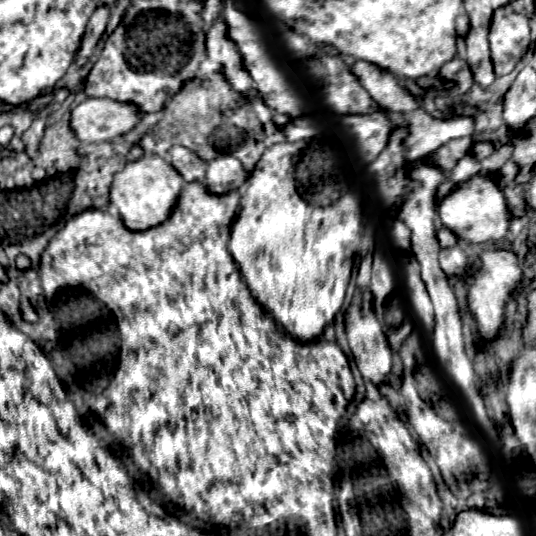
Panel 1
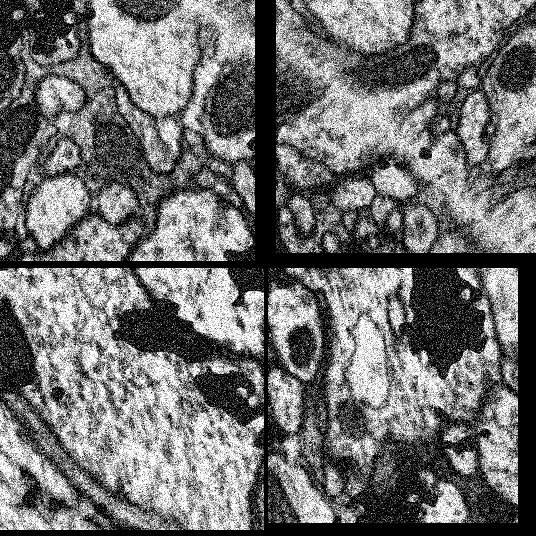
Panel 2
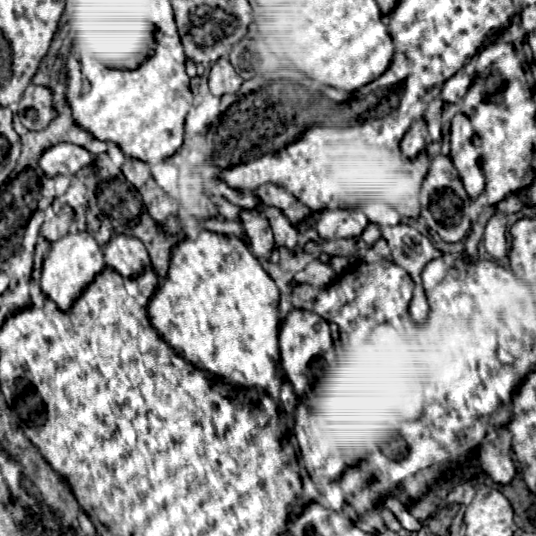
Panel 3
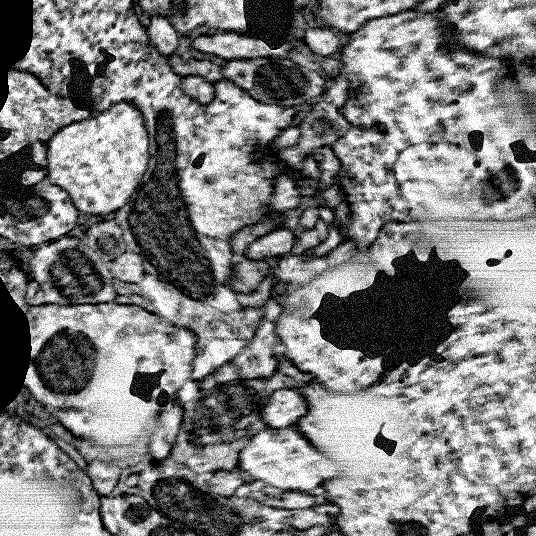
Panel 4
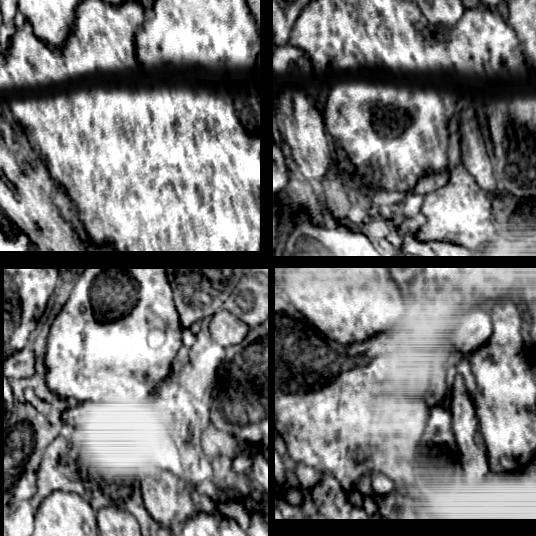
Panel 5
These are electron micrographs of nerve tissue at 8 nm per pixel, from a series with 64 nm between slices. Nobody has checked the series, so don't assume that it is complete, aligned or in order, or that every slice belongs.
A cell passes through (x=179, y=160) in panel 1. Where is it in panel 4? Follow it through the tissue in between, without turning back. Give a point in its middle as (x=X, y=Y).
(x=221, y=484)

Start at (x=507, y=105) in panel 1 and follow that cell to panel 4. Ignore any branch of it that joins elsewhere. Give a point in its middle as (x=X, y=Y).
(x=231, y=45)

